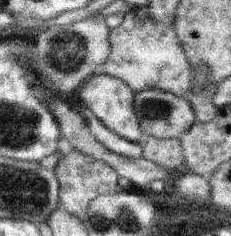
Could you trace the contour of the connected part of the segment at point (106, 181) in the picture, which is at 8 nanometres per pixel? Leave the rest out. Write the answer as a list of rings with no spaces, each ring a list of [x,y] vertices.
[[[74,148],[58,159],[54,168],[56,178],[59,182],[59,202],[62,208],[81,219],[86,215],[89,202],[102,194],[120,194],[124,189],[118,185],[118,173],[104,161],[94,159]]]

